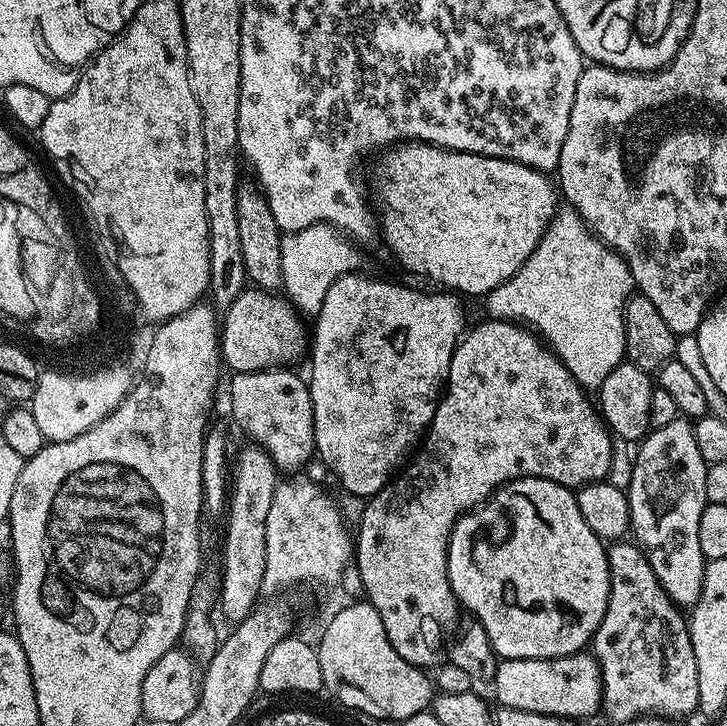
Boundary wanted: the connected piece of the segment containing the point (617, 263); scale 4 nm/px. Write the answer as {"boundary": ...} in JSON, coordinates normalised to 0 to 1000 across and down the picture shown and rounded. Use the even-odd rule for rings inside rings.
{"boundary":[[[785,284],[766,291],[750,314],[735,350],[696,388],[674,397],[664,415],[678,441],[703,441],[725,449],[744,464],[758,485],[805,537],[824,536],[825,529],[858,494],[858,419],[871,406],[869,375],[854,353],[835,342],[814,322],[803,302]]]}

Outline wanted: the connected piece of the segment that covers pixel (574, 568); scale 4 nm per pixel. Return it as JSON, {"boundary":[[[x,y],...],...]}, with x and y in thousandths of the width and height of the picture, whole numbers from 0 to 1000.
{"boundary":[[[721,656],[717,661],[700,661],[697,667],[684,672],[663,694],[655,696],[646,705],[640,705],[622,726],[616,741],[616,800],[624,813],[627,825],[637,842],[651,843],[653,858],[663,862],[673,880],[674,890],[688,909],[755,909],[773,906],[791,898],[805,897],[813,888],[814,875],[828,857],[828,846],[834,846],[834,829],[839,829],[839,780],[836,778],[836,756],[832,745],[806,725],[806,713],[801,713],[801,702],[795,702],[795,691],[788,674],[773,669],[768,664],[757,664],[751,658]]]}

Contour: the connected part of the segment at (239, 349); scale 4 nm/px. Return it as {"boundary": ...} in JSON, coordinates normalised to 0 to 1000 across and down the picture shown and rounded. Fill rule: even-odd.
{"boundary":[[[351,394],[337,395],[336,402],[327,405],[327,410],[322,410],[322,416],[316,416],[316,421],[305,430],[300,464],[307,506],[319,507],[318,511],[326,514],[402,504],[426,479],[426,457],[418,453],[417,444],[389,406]]]}

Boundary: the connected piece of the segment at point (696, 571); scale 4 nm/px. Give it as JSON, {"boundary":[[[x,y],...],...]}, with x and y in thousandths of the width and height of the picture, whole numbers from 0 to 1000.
{"boundary":[[[931,576],[927,581],[916,581],[916,587],[897,590],[879,607],[876,617],[880,618],[869,639],[869,657],[861,665],[864,719],[872,748],[886,759],[900,791],[905,793],[905,802],[911,804],[911,813],[916,813],[919,822],[933,835],[950,835],[963,825],[963,804],[968,799],[971,775],[966,752],[960,752],[960,719],[966,713],[966,702],[974,694],[971,653],[977,642],[966,631],[960,609],[955,609],[952,587],[950,577]]]}

